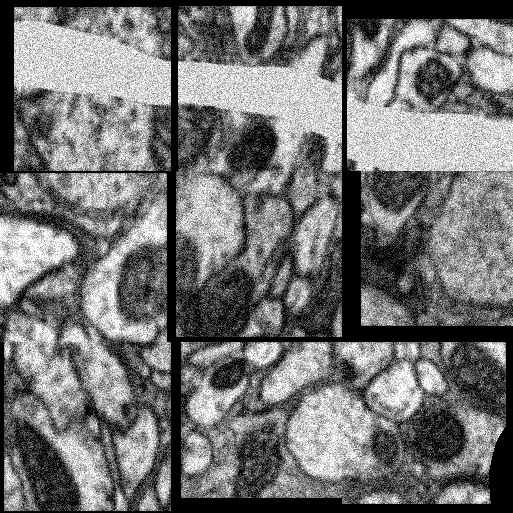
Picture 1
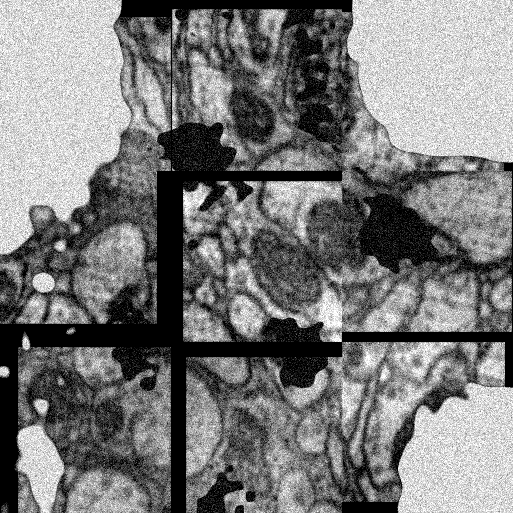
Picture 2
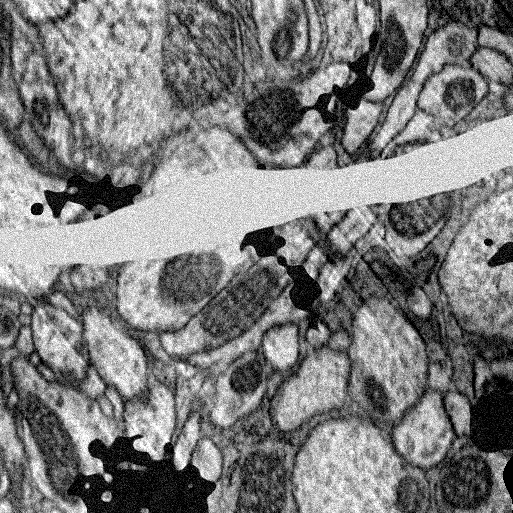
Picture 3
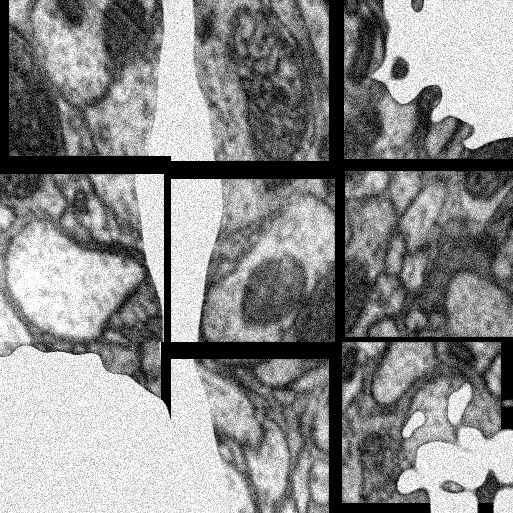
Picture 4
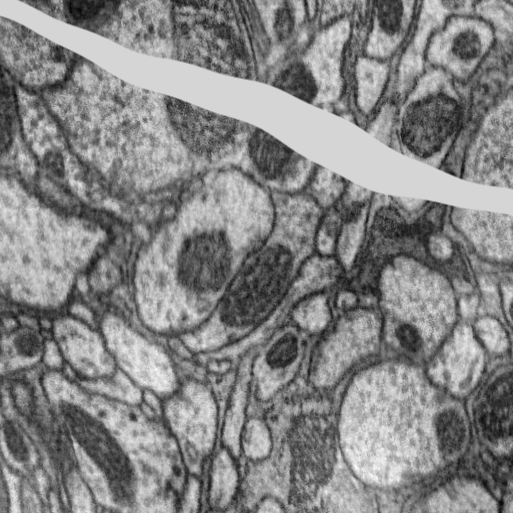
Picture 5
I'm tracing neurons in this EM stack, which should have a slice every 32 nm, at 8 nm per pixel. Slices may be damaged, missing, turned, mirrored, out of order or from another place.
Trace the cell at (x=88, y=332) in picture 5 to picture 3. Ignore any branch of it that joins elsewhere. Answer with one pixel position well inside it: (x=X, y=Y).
(x=59, y=340)

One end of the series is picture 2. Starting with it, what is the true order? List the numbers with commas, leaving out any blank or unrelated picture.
2, 1, 4, 3, 5

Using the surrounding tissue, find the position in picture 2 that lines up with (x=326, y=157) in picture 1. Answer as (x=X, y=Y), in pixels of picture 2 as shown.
(x=177, y=113)

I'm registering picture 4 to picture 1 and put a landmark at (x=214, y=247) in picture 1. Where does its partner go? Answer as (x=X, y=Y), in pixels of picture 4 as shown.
(x=319, y=256)

